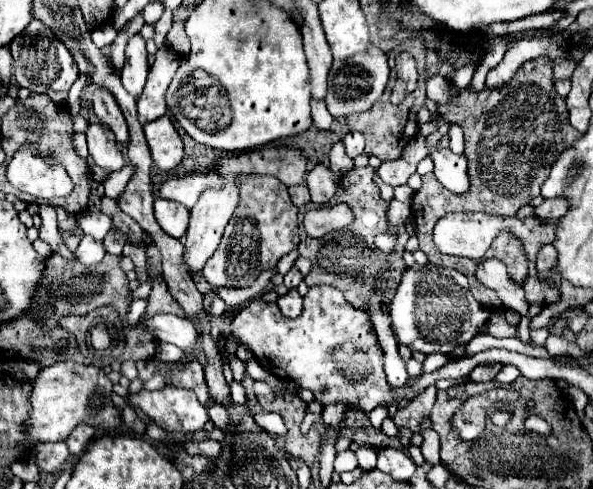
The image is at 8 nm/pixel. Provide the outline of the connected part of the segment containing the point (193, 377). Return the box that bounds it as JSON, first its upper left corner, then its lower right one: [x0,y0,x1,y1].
[168,361,208,401]

